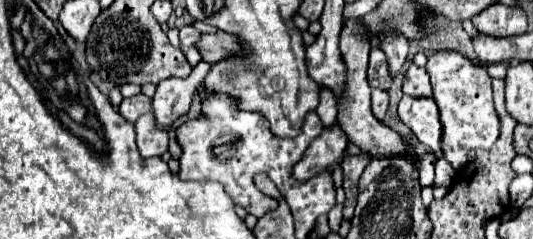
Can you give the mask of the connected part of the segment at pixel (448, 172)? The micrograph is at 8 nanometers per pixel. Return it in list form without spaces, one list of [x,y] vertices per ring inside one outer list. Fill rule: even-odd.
[[[439,158],[435,164],[435,186],[449,186],[453,178],[455,178],[455,170],[443,158]]]

